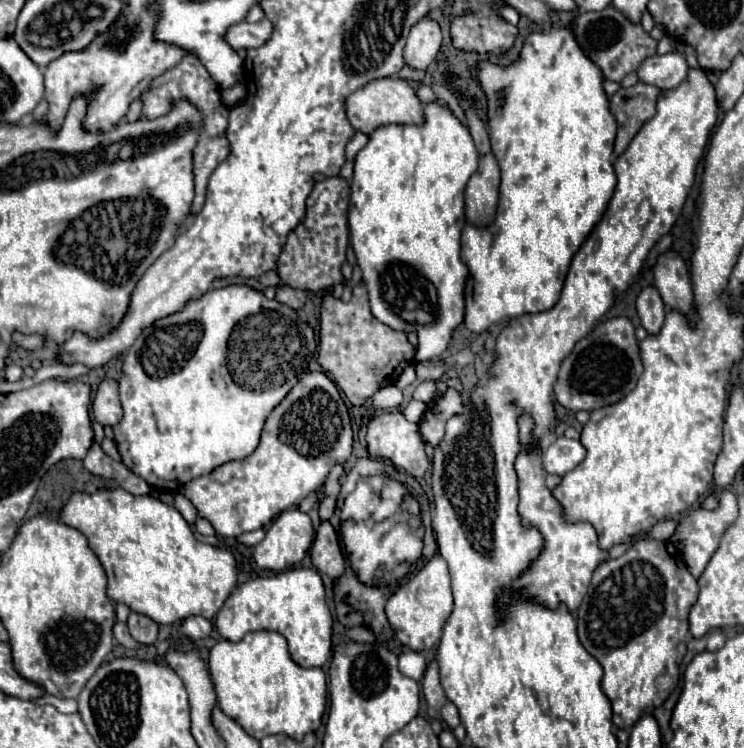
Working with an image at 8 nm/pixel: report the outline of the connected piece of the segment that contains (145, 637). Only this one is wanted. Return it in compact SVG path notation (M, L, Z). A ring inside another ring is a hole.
M130 612L128 616L128 628L134 640L142 642L142 644L154 644L156 636L158 636L158 624L154 620L150 620L148 616Z

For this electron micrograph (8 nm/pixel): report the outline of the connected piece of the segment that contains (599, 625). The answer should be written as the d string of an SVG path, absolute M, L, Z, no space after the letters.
M640 540L620 558L598 566L588 586L588 594L578 608L578 636L584 648L602 664L602 690L612 704L612 722L616 728L630 730L638 718L660 706L676 688L678 662L686 654L688 612L698 598L698 582L688 572L680 550L674 554L670 540Z

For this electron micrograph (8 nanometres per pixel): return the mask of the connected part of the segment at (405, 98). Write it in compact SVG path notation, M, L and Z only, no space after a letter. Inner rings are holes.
M382 78L370 82L362 90L356 90L346 100L348 120L358 132L372 134L380 126L402 124L402 126L422 126L424 124L424 102L416 96L414 88L400 78Z

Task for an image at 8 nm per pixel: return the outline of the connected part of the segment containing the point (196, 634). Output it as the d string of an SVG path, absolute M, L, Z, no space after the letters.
M188 616L180 622L180 630L184 636L188 636L190 640L202 640L208 638L212 632L212 622L202 618L202 616Z

